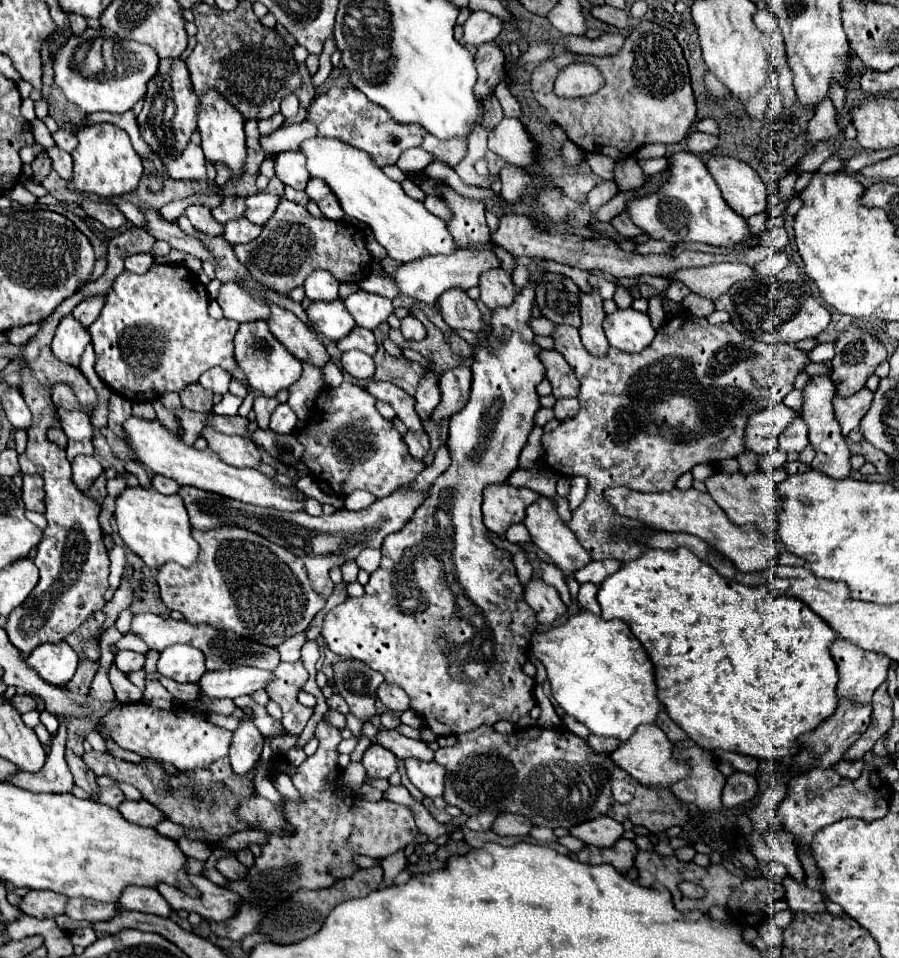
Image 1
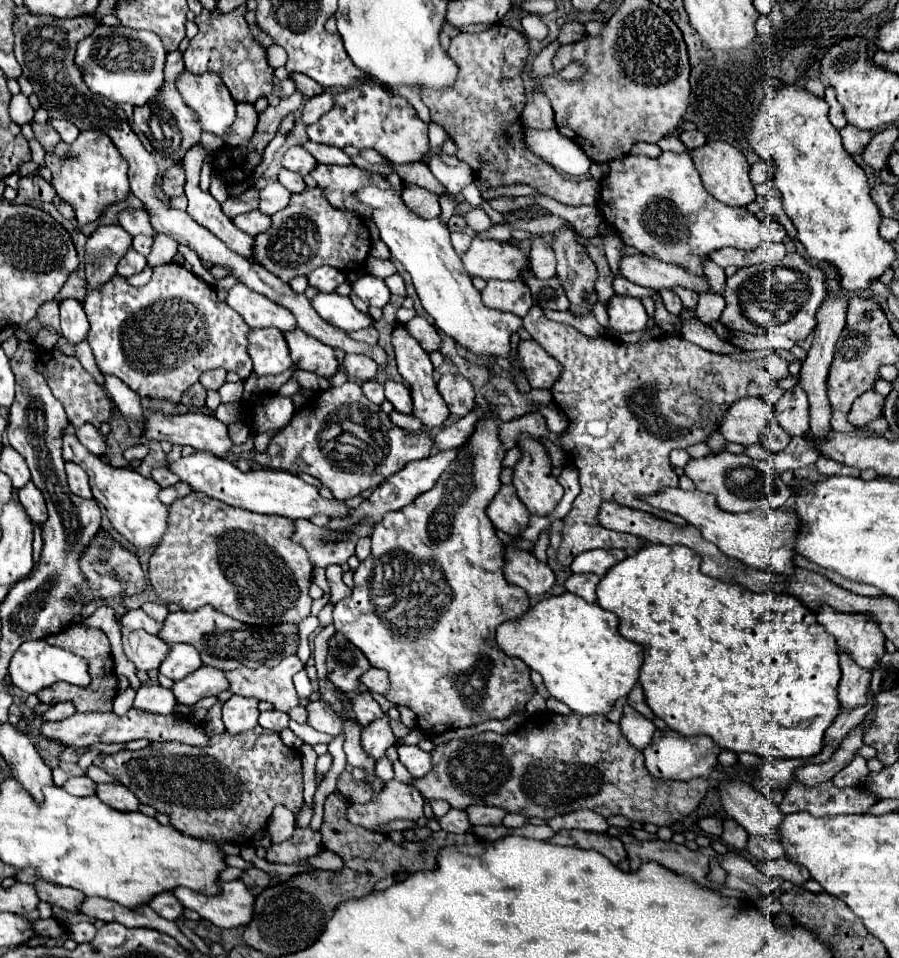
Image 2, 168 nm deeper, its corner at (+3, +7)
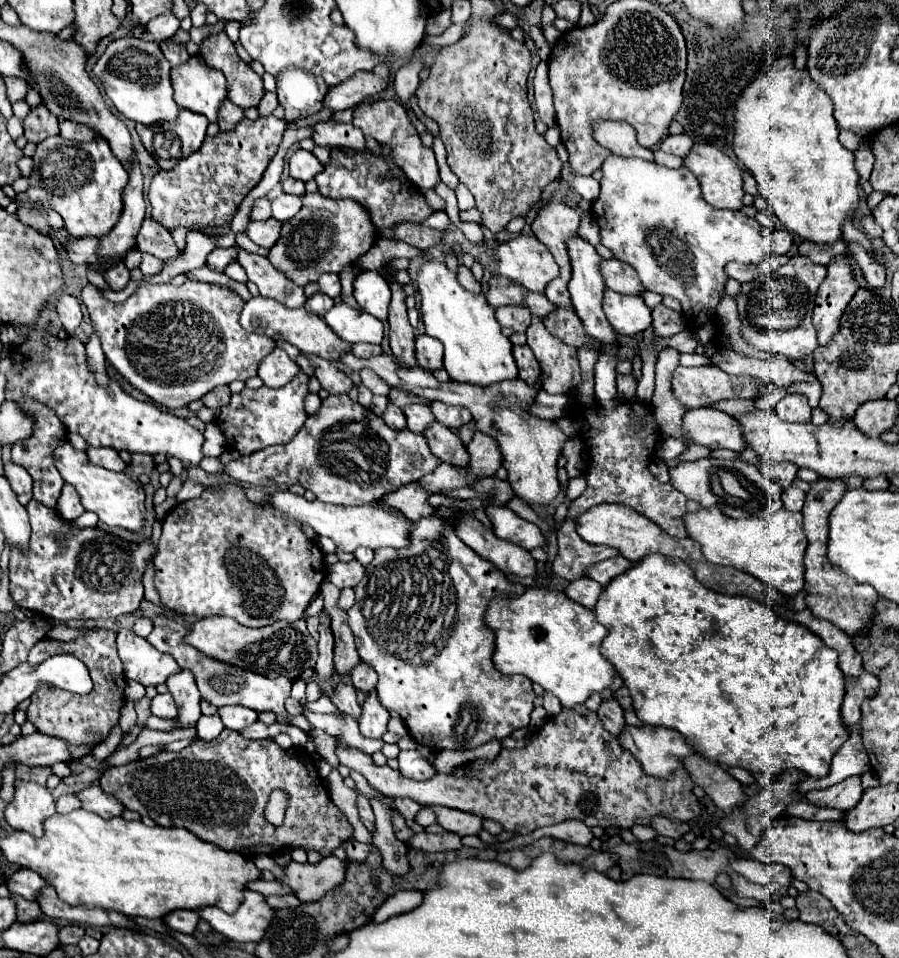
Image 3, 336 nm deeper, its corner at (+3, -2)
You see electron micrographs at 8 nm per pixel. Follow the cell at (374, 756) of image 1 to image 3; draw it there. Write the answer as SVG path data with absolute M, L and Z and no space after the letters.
M370 693L362 705L362 717L358 719L360 723L360 733L370 739L382 739L382 735L388 731L388 711L382 709L376 693Z

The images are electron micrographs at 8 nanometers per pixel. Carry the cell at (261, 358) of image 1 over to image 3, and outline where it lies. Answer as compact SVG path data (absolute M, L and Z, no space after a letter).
M276 347L270 355L266 355L258 367L258 377L264 381L266 387L282 387L286 385L296 373L300 371L300 367L290 361L288 353L280 347Z

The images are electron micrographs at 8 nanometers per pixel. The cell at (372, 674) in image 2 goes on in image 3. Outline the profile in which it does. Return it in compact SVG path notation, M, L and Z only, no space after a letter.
M360 663L354 667L354 673L350 673L352 677L352 685L364 693L372 693L378 685L378 675L374 669L370 669L368 665Z

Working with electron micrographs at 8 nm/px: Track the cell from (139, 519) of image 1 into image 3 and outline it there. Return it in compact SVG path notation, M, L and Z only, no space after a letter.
M64 443L56 449L56 467L58 467L60 475L64 477L64 481L76 487L86 511L94 511L100 517L100 521L104 521L108 527L122 527L122 529L128 529L134 533L144 531L144 523L146 523L144 499L146 499L146 495L138 481L132 481L124 473L116 473L116 471L108 471L104 467L92 465L88 461L86 453L74 449L70 443Z

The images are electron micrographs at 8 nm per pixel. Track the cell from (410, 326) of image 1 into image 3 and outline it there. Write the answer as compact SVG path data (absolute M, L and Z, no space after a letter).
M426 333L416 337L416 357L418 357L418 363L422 365L422 369L426 369L426 371L440 369L442 353L444 353L444 347L438 339L432 339Z

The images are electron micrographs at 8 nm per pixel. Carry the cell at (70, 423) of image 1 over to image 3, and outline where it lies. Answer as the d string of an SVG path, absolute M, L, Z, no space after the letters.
M88 447L86 455L94 465L106 467L110 471L124 471L124 467L126 467L126 463L120 459L118 451L110 449L110 447Z

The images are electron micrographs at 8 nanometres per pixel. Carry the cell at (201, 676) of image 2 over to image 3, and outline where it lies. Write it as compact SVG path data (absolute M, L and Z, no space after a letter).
M170 693L156 695L152 699L152 715L162 717L162 719L174 719L178 715L178 707L176 707L176 703L174 703Z

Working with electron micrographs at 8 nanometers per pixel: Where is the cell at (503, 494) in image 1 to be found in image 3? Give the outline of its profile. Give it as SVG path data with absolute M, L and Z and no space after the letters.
M488 505L486 515L492 521L492 529L494 529L496 537L510 541L522 549L534 549L534 547L544 545L544 535L540 531L540 527L518 517L512 509Z

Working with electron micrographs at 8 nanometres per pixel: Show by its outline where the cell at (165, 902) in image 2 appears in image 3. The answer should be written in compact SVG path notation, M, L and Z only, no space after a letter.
M180 909L180 911L172 911L172 913L164 915L164 921L166 921L166 925L172 931L180 931L180 933L192 935L194 929L196 929L196 925L198 925L198 921L200 921L200 917L194 911L182 911Z

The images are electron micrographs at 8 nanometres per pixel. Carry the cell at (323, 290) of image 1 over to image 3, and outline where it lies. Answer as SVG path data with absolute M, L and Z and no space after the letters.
M324 273L320 279L318 279L318 285L320 285L320 291L330 295L332 299L340 297L340 279L336 273Z

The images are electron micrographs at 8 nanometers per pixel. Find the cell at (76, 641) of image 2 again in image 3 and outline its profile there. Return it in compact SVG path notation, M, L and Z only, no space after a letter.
M90 629L84 635L80 635L76 641L70 641L70 643L56 641L56 639L42 639L30 649L28 661L38 665L38 661L44 661L58 653L70 653L70 655L78 657L80 661L84 661L86 667L90 669L94 689L92 689L92 693L86 694L86 697L78 697L76 694L57 687L44 685L30 699L32 703L28 707L28 721L32 721L34 727L42 733L66 739L66 743L70 745L70 751L74 753L74 761L78 761L80 757L84 757L88 753L88 741L86 741L88 731L102 731L104 733L102 737L106 737L110 727L118 723L120 707L124 705L126 681L124 681L124 673L122 673L122 661L116 651L116 633L110 629Z

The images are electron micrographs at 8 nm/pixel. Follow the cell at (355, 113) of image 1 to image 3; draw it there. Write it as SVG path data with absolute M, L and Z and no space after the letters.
M376 99L368 103L360 103L354 107L354 119L352 125L362 129L364 137L376 139L382 147L390 149L392 161L404 171L404 175L420 189L432 189L438 183L438 165L434 159L434 151L424 147L416 127L410 123L404 107L396 103L394 99Z

